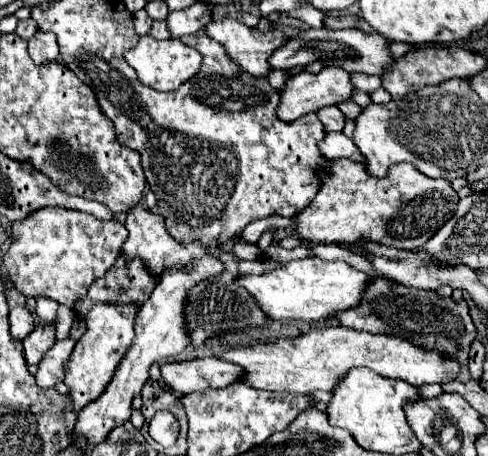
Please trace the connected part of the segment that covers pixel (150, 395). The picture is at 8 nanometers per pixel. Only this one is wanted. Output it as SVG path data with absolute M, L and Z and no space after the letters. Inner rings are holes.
M149 379L149 381L143 385L143 389L141 389L141 397L143 397L141 413L145 415L145 427L141 429L141 433L143 433L147 439L149 439L149 433L147 433L149 421L153 419L153 415L155 415L157 411L163 411L163 409L165 409L165 411L171 411L171 413L177 417L179 425L187 427L187 419L185 419L185 413L181 413L183 407L181 407L179 399L177 399L175 395L167 393L167 391L163 391L157 381Z

